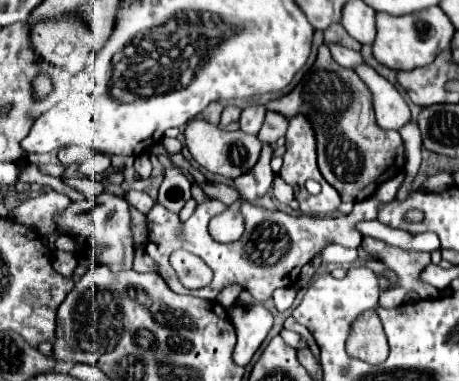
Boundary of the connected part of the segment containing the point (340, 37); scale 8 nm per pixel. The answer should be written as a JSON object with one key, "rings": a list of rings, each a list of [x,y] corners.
{"rings":[[[331,25],[327,31],[325,31],[325,43],[337,43],[337,45],[343,45],[343,47],[349,47],[353,51],[359,51],[361,49],[361,43],[355,41],[353,37],[349,37],[343,29],[343,25]]]}

